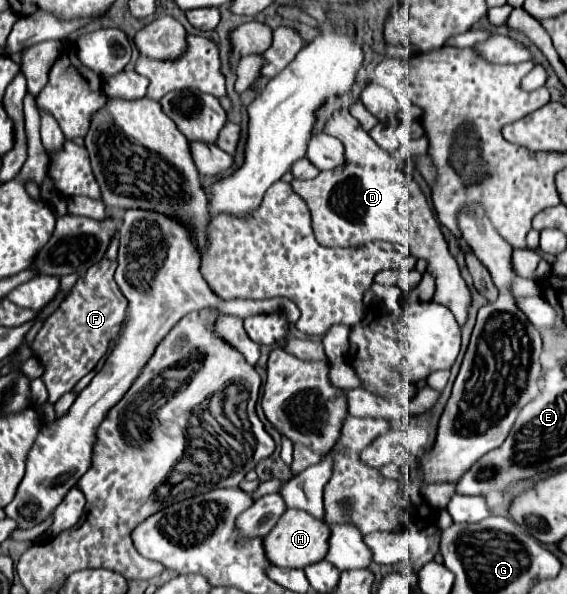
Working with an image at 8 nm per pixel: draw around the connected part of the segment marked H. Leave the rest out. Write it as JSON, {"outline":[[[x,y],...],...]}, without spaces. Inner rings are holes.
{"outline":[[[287,509],[277,521],[277,525],[267,533],[267,537],[263,539],[263,545],[273,565],[287,567],[287,569],[305,569],[311,563],[325,559],[329,537],[331,537],[331,529],[327,523],[323,523],[321,519],[315,519],[313,515],[307,515],[305,511]]]}

